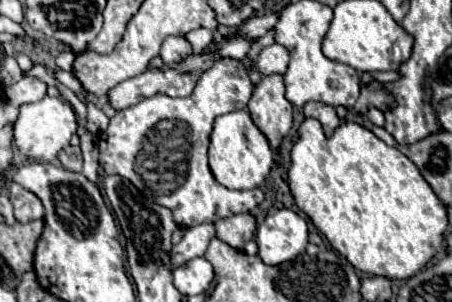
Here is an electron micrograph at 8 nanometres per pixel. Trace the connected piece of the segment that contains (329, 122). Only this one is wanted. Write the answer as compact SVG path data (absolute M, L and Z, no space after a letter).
M309 102L309 104L305 104L303 116L319 120L321 126L323 126L325 136L331 136L335 132L335 128L341 124L339 118L337 118L337 114L335 114L335 110L331 106L327 106L327 104L321 104L321 102Z

